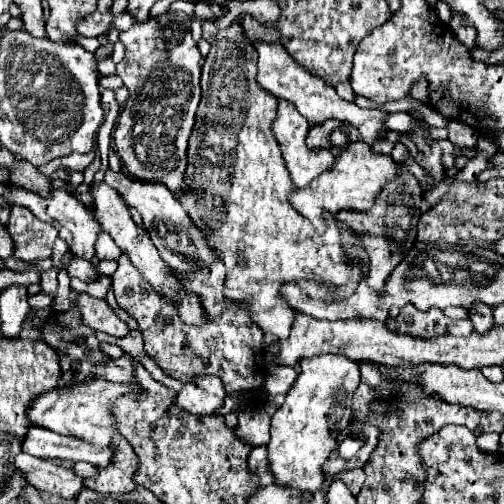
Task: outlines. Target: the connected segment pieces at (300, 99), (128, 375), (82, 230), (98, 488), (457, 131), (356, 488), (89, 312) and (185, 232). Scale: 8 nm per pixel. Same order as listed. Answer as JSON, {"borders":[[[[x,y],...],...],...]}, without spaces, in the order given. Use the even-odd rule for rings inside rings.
{"borders":[[[[256,40],[254,46],[256,46],[256,52],[258,52],[258,84],[266,92],[292,102],[296,106],[296,110],[310,124],[320,124],[326,118],[336,118],[340,122],[346,122],[346,124],[354,126],[360,132],[362,142],[366,142],[366,144],[372,144],[374,140],[380,140],[378,138],[380,132],[386,132],[386,128],[382,126],[382,122],[388,116],[386,112],[382,112],[382,110],[364,110],[364,108],[358,108],[354,102],[342,100],[332,86],[324,84],[324,80],[314,78],[312,74],[304,72],[304,68],[294,64],[294,60],[288,56],[288,52],[284,52],[284,48],[278,42]]],[[[132,358],[111,359],[103,364],[103,369],[91,373],[94,378],[108,380],[108,382],[130,382],[132,380]]],[[[10,184],[10,196],[8,196],[10,206],[24,206],[28,208],[38,220],[54,226],[58,230],[58,236],[70,246],[70,252],[74,256],[80,256],[84,260],[94,258],[94,244],[98,238],[98,232],[102,230],[98,220],[94,220],[94,212],[90,212],[84,204],[80,204],[74,196],[70,196],[64,188],[52,188],[48,196],[40,196],[36,192],[30,192],[26,188],[20,188],[16,184]]],[[[114,436],[110,446],[112,446],[110,464],[106,468],[98,468],[98,476],[86,478],[84,486],[100,494],[132,492],[136,488],[136,484],[132,484],[132,476],[138,468],[132,446],[122,436]]],[[[452,120],[448,124],[448,140],[454,144],[454,146],[460,146],[460,148],[474,148],[476,146],[476,132],[474,128],[462,128],[462,122],[456,122]]],[[[348,470],[348,472],[342,472],[338,474],[338,478],[350,488],[350,492],[354,496],[358,496],[362,484],[364,484],[364,470]]],[[[80,294],[76,300],[76,306],[80,312],[82,324],[90,326],[92,330],[100,330],[116,338],[122,338],[128,334],[128,326],[116,318],[116,314],[112,312],[106,300],[92,298],[90,294]]],[[[106,170],[104,182],[112,184],[112,188],[124,196],[126,206],[136,208],[144,220],[144,228],[150,234],[152,244],[156,246],[160,258],[176,270],[188,270],[188,268],[200,268],[202,264],[208,264],[208,260],[218,260],[216,252],[208,246],[206,236],[200,234],[200,230],[192,224],[180,202],[176,200],[174,192],[170,192],[164,184],[150,184],[130,178],[128,174],[116,174],[112,170]]]]}

